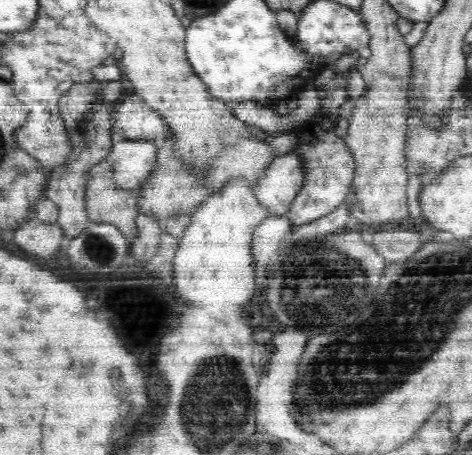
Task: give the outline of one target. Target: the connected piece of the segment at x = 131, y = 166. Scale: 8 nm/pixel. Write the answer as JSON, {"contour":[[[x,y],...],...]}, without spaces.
{"contour":[[[115,139],[111,153],[105,158],[111,164],[114,182],[121,189],[141,188],[156,163],[157,149],[153,140]]]}

